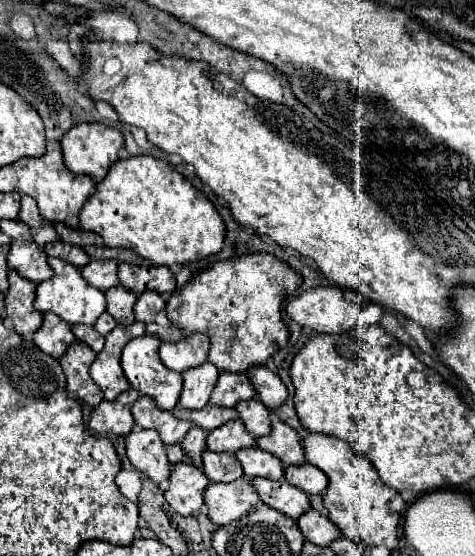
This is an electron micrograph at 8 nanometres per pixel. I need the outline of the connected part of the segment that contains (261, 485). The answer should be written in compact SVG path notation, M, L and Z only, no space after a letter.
M256 477L256 479L252 479L252 487L256 489L256 493L260 495L260 499L266 505L282 511L284 515L288 515L292 519L298 519L300 515L304 515L310 509L308 495L304 491L300 491L298 487L292 487L284 479L272 481L272 479L264 479L264 477Z

